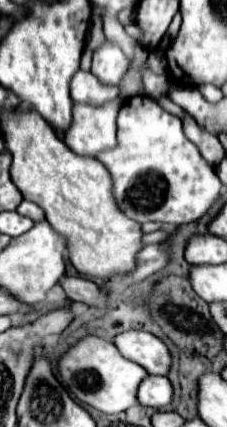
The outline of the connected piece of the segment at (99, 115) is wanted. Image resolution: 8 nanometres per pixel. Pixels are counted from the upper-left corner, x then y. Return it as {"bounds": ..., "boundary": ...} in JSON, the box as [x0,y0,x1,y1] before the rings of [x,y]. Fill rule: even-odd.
{"bounds":[64,99,122,157],"boundary":[[[114,99],[102,107],[74,105],[74,121],[64,133],[66,145],[84,157],[96,157],[100,151],[116,147],[116,115],[122,99]]]}

